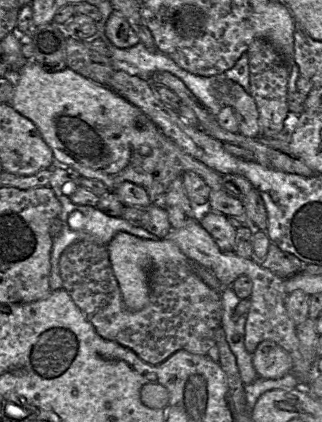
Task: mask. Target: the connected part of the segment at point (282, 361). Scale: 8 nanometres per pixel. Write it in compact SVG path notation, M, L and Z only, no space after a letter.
M264 340L253 353L253 366L259 377L279 379L291 372L293 361L290 354L277 343Z

